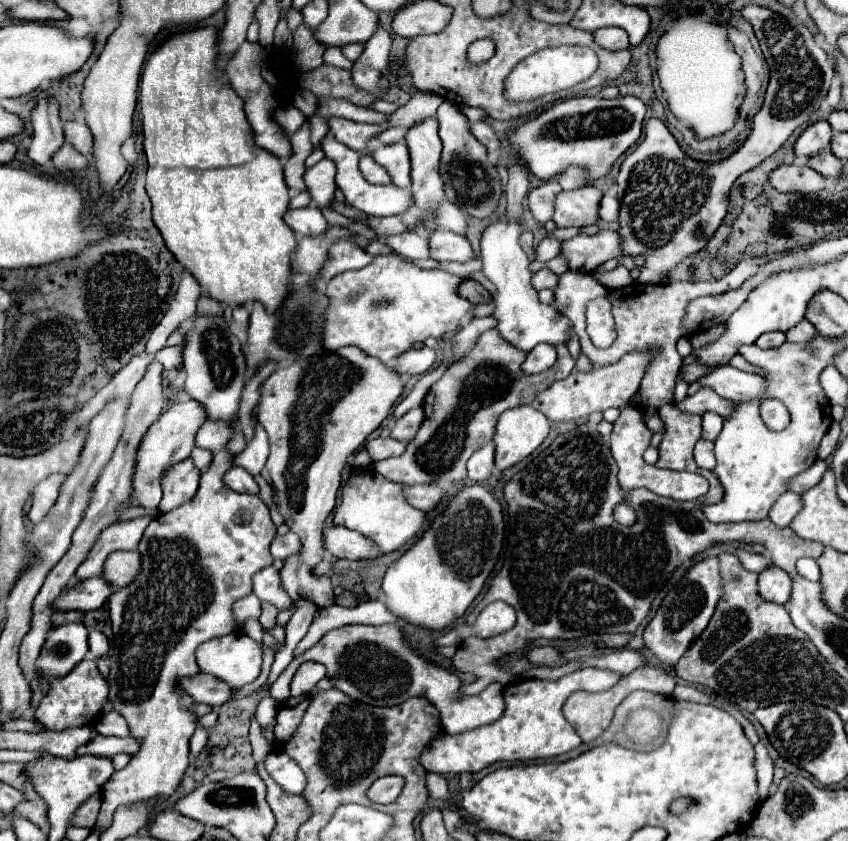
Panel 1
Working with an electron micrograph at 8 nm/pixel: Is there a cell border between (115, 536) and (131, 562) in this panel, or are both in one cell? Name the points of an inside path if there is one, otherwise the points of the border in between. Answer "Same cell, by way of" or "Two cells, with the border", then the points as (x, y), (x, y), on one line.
Two cells, with the border (102, 577), (104, 572), (104, 565), (106, 564), (107, 558), (113, 552), (137, 550)

